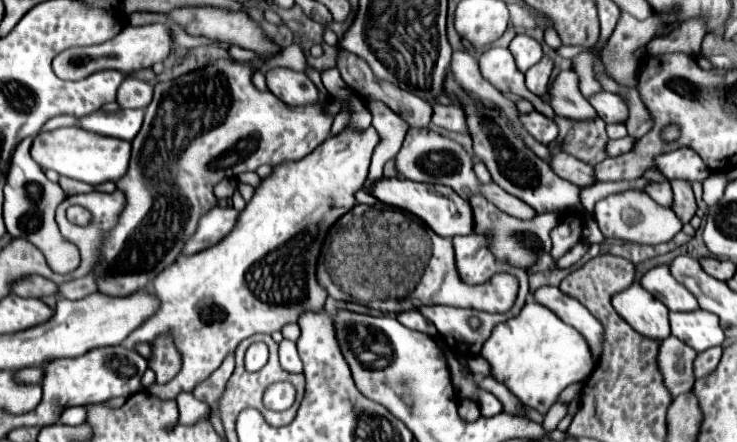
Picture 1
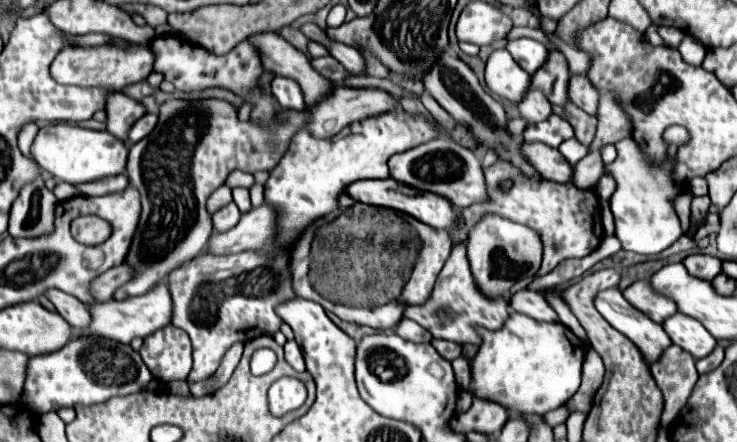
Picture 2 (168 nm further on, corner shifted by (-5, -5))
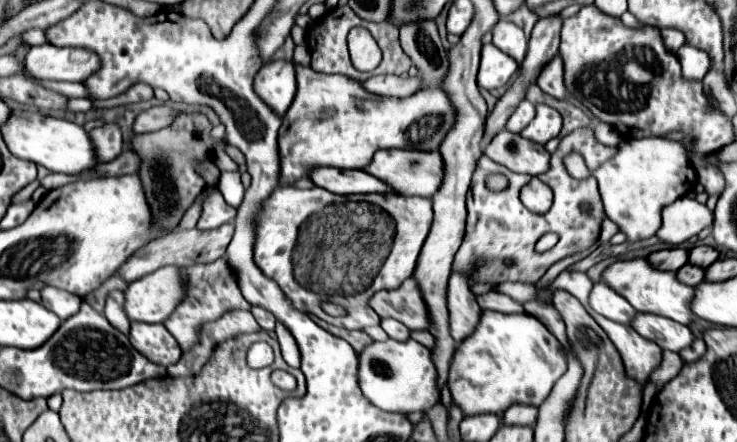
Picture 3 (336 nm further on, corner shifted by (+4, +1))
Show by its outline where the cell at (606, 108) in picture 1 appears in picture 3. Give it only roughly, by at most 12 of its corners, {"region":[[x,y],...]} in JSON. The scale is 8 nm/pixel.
{"region":[[553,56],[543,66],[537,86],[553,98],[567,98],[563,60]]}

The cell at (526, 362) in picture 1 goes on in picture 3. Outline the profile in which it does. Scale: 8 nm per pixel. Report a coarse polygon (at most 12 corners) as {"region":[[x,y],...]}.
{"region":[[483,310],[447,388],[463,416],[541,406],[567,370],[529,314]]}

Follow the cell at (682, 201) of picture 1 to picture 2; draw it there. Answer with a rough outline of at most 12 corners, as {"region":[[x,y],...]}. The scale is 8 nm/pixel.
{"region":[[710,198],[692,200],[692,218],[702,220],[708,214]]}

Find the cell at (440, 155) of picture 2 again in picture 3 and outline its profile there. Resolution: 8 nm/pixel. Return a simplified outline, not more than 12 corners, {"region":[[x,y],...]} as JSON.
{"region":[[379,150],[367,174],[401,196],[431,198],[443,180],[439,152]]}

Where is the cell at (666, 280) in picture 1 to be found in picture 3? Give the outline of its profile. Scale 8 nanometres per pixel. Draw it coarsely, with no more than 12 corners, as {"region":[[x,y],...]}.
{"region":[[603,282],[593,284],[587,312],[629,324],[637,314]]}

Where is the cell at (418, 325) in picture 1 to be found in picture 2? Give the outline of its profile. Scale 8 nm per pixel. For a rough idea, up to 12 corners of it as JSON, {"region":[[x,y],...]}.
{"region":[[410,318],[400,320],[396,332],[410,342],[430,342],[432,334]]}

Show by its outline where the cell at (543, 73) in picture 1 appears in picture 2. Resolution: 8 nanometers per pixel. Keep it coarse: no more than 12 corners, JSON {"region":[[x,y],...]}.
{"region":[[538,88],[518,104],[528,124],[552,114],[548,98]]}

